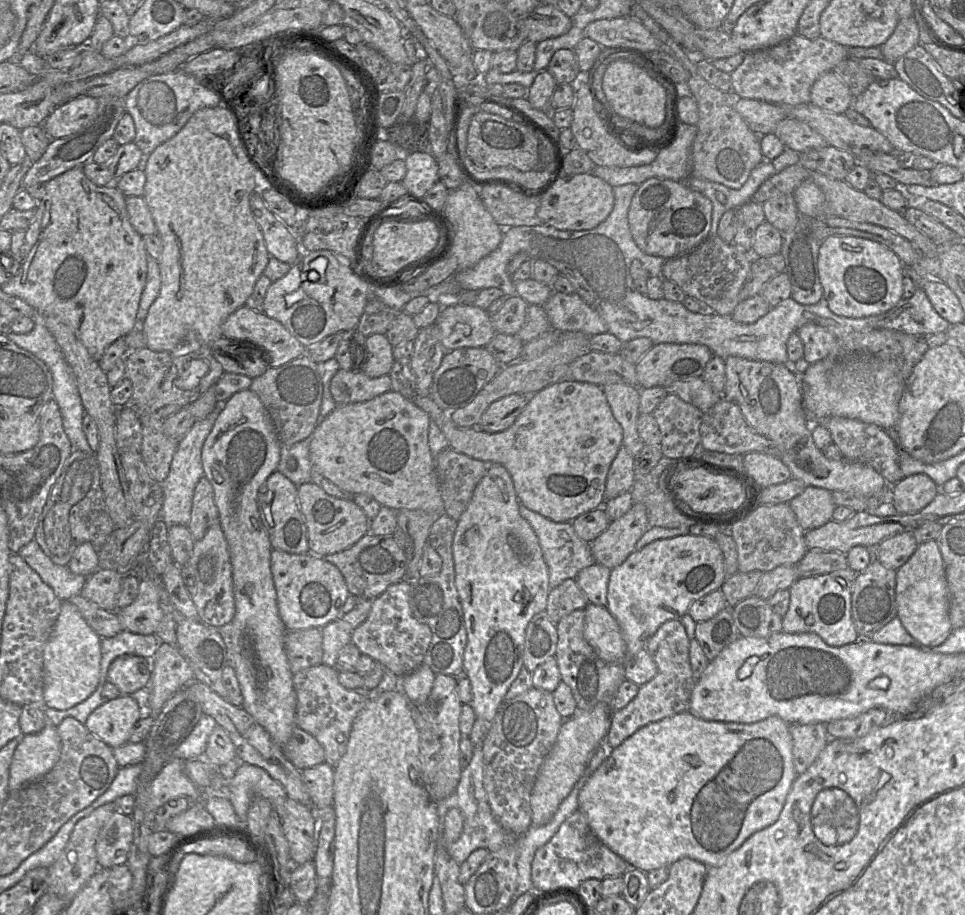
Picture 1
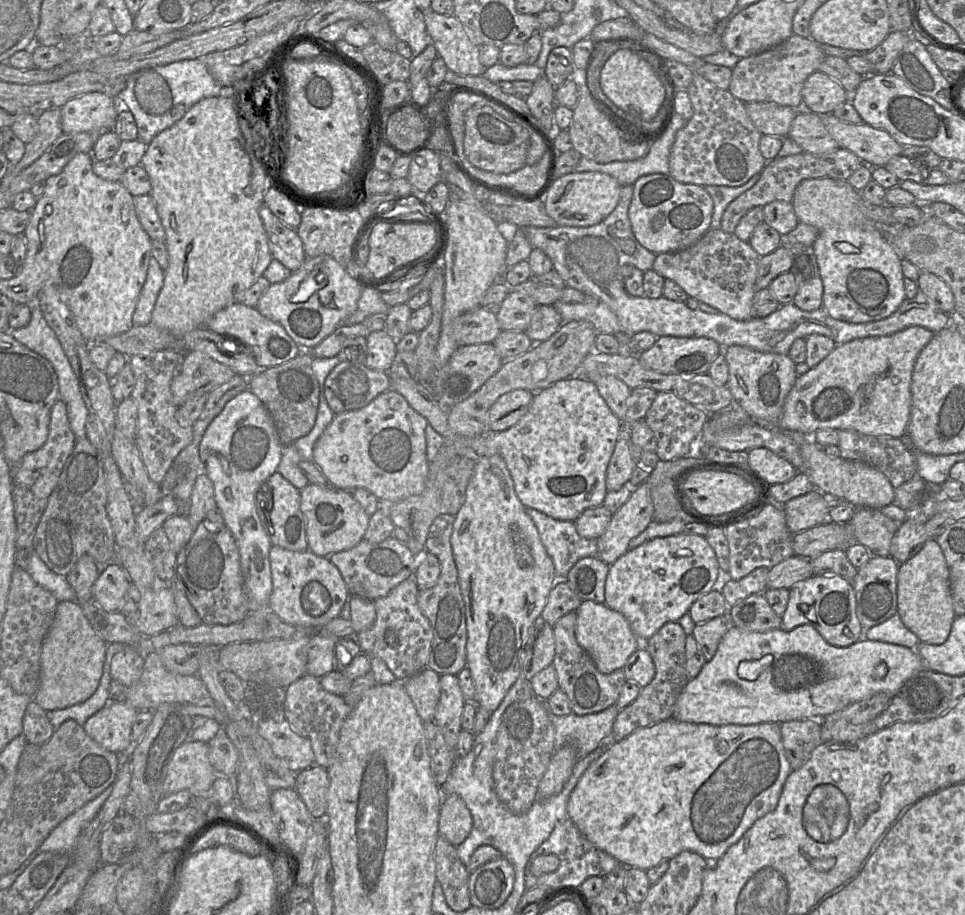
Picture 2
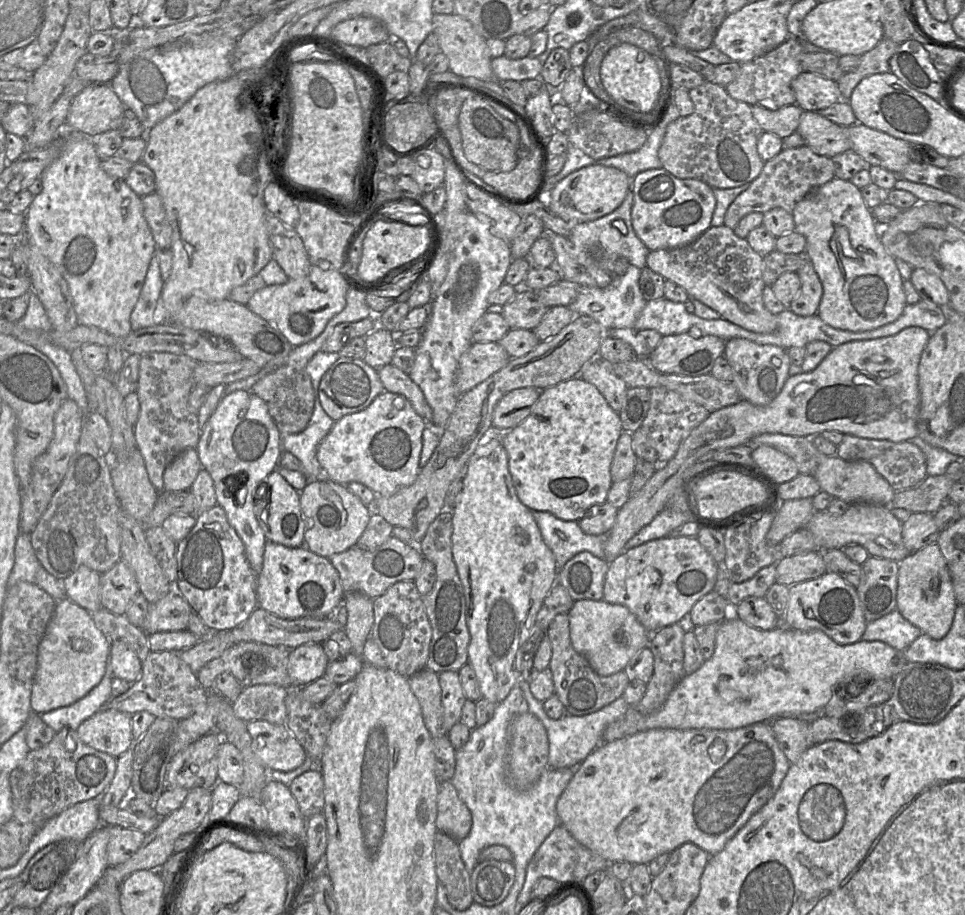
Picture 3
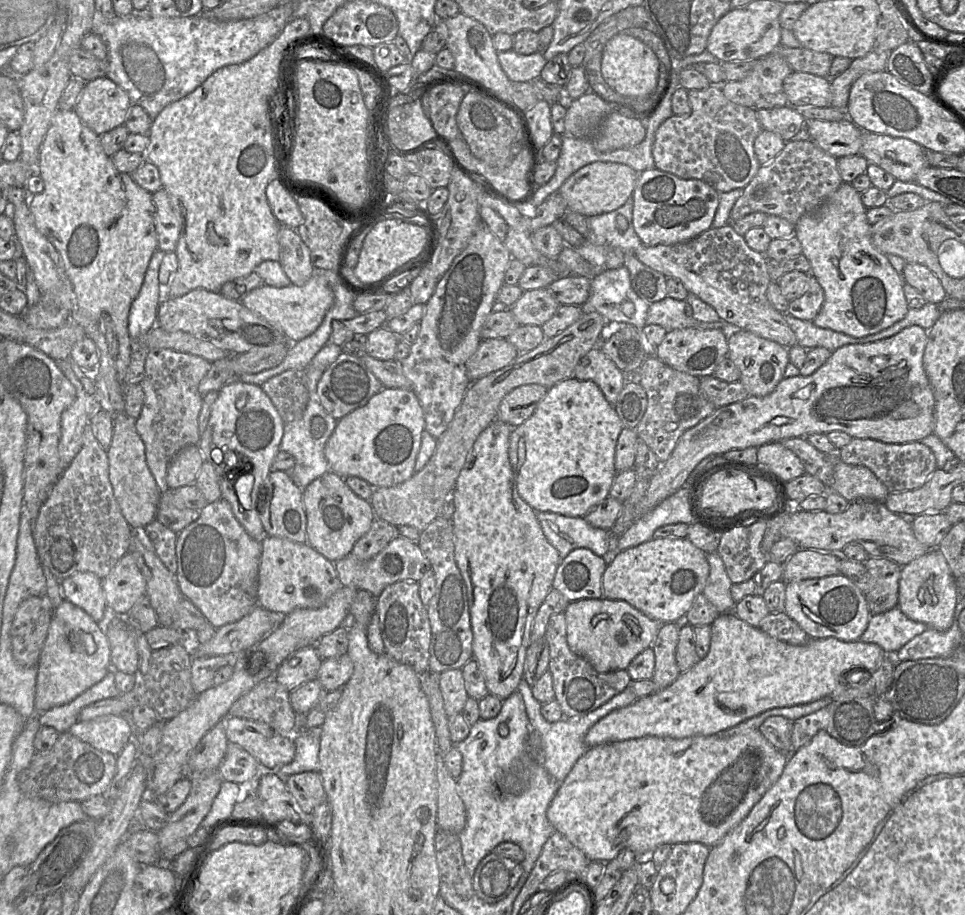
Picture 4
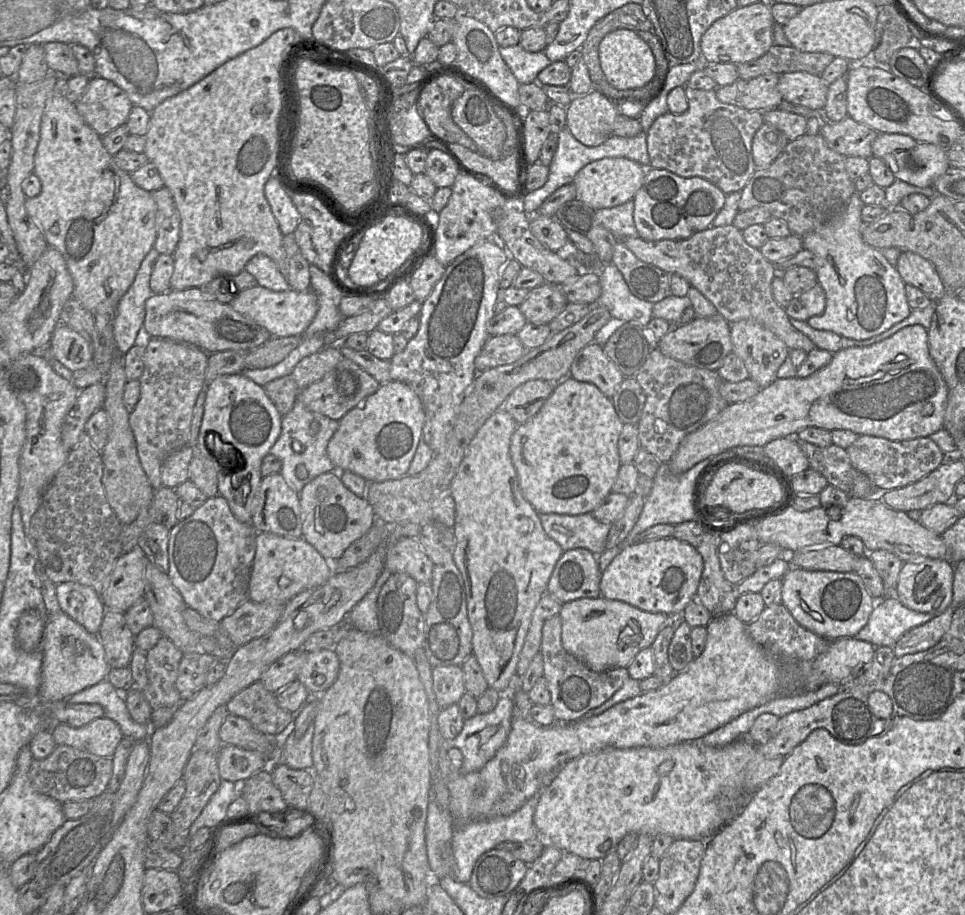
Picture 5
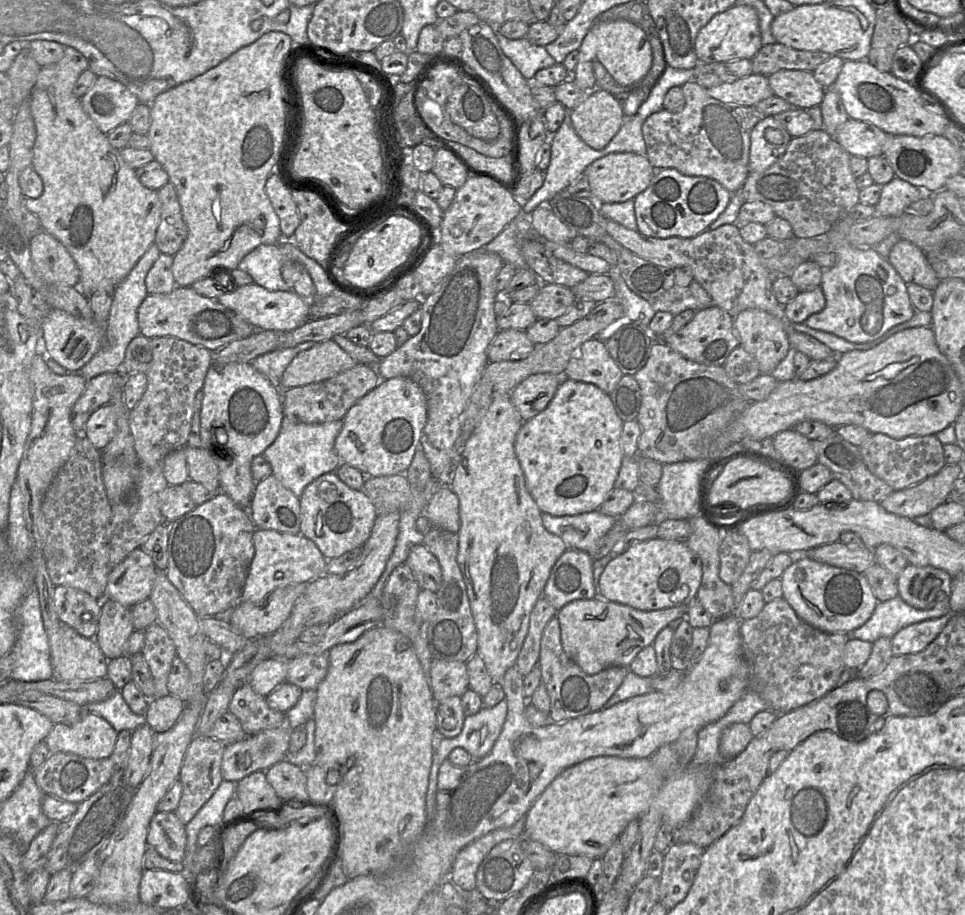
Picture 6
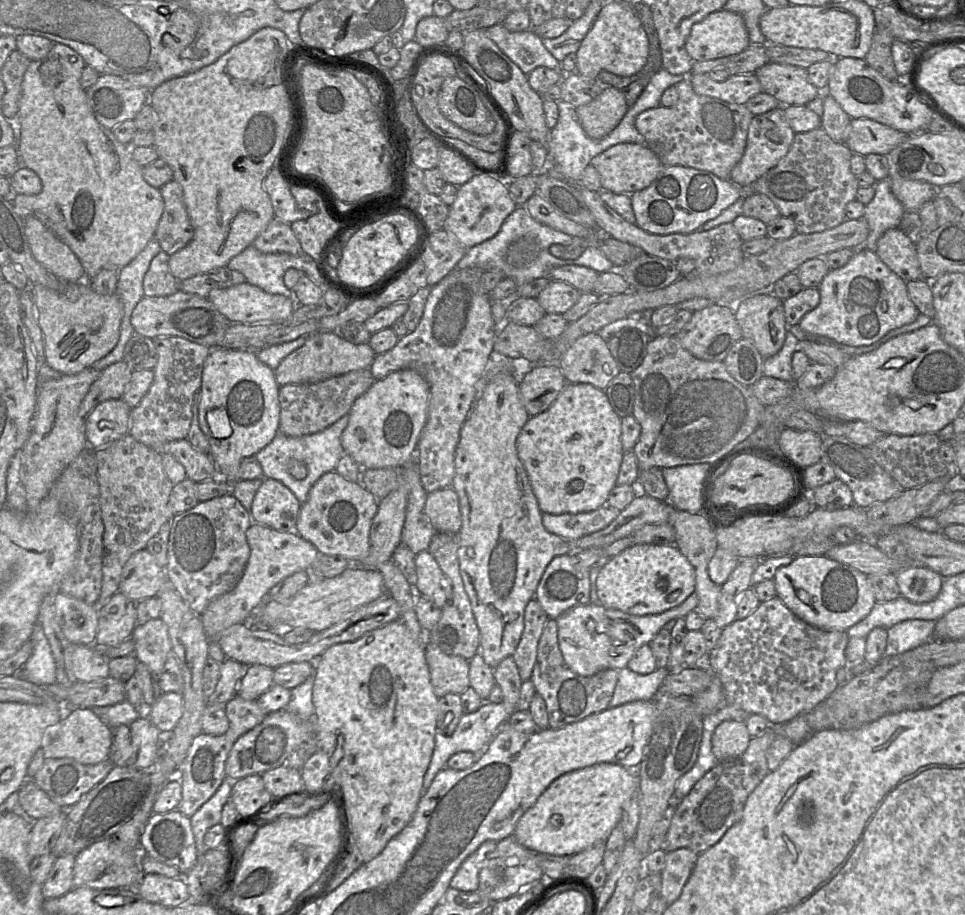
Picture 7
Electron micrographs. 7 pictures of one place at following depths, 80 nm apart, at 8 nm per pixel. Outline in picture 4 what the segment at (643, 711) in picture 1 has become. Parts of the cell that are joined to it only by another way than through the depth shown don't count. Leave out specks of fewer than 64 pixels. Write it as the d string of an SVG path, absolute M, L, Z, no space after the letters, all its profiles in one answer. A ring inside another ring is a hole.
M674 622L663 623L651 644L655 656L652 681L656 686L656 691L661 691L671 685L680 674L675 659L678 635L679 629Z

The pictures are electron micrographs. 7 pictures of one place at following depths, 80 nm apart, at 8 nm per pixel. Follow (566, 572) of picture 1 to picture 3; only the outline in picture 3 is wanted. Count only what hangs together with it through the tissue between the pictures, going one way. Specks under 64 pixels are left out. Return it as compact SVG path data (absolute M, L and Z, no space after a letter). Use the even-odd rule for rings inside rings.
M531 512L544 542L554 554L557 570L581 551L604 558L605 535L587 534L582 531L578 521L563 520L550 512Z

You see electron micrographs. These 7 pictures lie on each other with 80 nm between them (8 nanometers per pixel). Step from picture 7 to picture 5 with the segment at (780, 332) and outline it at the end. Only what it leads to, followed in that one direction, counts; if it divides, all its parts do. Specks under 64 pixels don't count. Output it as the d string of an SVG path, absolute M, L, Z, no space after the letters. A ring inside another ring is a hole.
M743 319L730 323L733 350L744 362L749 378L761 388L770 385L790 349L773 332L762 325Z

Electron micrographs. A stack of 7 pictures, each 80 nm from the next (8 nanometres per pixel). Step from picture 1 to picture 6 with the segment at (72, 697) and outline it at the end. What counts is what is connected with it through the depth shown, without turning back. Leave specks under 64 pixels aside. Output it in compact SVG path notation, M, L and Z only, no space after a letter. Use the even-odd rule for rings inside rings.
M63 623L47 637L54 680L92 681L107 677L108 660L94 638L83 637Z

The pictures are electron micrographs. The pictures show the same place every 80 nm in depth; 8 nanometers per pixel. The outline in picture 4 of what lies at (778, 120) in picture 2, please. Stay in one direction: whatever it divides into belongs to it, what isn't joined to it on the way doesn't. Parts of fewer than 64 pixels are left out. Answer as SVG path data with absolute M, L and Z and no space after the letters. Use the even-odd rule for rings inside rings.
M790 105L758 109L756 115L763 129L778 134L785 142L792 140L806 122Z

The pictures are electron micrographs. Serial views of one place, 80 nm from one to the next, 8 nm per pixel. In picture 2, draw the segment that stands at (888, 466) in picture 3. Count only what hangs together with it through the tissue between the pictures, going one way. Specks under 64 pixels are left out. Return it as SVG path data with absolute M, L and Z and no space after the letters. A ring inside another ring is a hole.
M853 430L837 431L839 456L847 460L861 461L875 467L887 477L894 489L917 476L914 454L899 438L886 435L864 435Z

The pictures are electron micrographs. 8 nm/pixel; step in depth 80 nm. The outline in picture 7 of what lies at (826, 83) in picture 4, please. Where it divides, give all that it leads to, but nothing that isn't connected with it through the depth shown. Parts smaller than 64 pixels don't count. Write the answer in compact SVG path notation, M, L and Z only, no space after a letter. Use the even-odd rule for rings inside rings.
M767 63L754 73L762 92L775 97L781 106L803 106L822 95L808 78L807 70L788 64Z

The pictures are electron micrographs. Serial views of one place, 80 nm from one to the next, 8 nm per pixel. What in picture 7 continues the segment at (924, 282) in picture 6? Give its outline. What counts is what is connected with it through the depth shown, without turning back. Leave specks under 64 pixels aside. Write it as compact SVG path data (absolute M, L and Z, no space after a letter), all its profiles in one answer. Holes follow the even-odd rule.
M891 228L877 241L877 256L905 282L925 279L913 240L900 228Z

